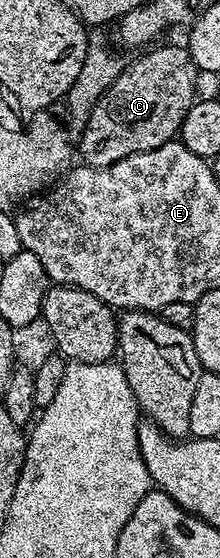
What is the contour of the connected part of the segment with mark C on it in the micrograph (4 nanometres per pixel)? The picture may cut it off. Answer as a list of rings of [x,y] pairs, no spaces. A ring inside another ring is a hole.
[[[164,44],[161,48],[153,47],[151,50],[153,52],[148,52],[145,56],[140,56],[136,61],[129,63],[125,67],[124,71],[120,73],[117,80],[109,86],[109,88],[96,99],[96,105],[92,107],[92,112],[88,116],[87,122],[82,126],[82,131],[84,132],[80,136],[80,146],[78,142],[78,152],[84,155],[83,163],[89,168],[105,168],[110,166],[114,162],[118,162],[122,158],[126,158],[130,154],[135,152],[145,152],[146,150],[154,150],[158,146],[162,146],[168,140],[173,139],[180,131],[180,122],[183,120],[184,115],[188,113],[188,108],[197,99],[198,93],[196,93],[196,76],[198,77],[198,69],[196,64],[192,60],[191,54],[188,53],[187,47],[181,46],[180,48],[176,44]]]

